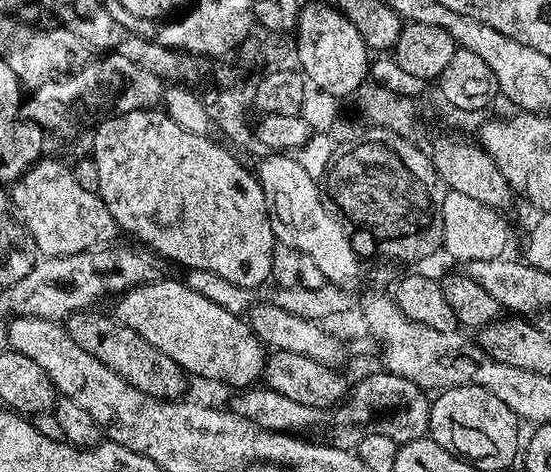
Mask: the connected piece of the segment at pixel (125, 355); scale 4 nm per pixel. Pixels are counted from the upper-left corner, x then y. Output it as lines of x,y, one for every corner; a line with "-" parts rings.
87,309
85,311
74,311
66,316
64,320
66,331
84,349
84,353
92,353
100,365
108,365
112,373
124,377
140,393
148,393
157,399
181,400
186,391
188,376
168,353
160,353
156,345
144,341
136,329
128,329
128,325
119,323
113,314
101,315
98,309

